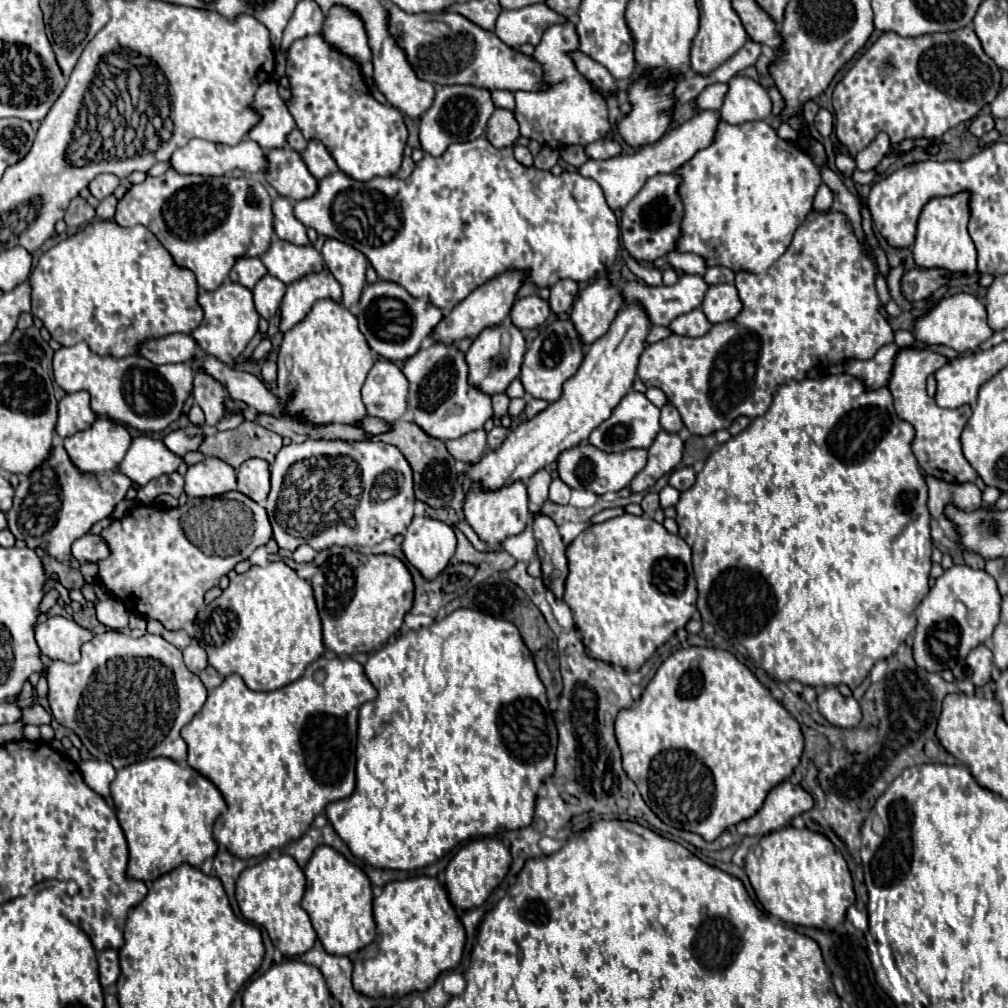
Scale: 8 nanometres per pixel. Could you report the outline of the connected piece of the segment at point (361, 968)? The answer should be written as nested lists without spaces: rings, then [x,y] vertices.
[[[417,876],[417,878],[407,878],[407,880],[393,880],[389,884],[383,886],[383,894],[379,898],[373,900],[373,914],[375,914],[375,922],[377,922],[377,950],[379,954],[375,958],[361,958],[357,956],[353,960],[353,984],[355,988],[359,988],[359,992],[363,992],[365,996],[391,996],[391,998],[401,998],[409,992],[423,992],[425,988],[429,988],[437,976],[449,968],[455,968],[459,962],[461,962],[461,956],[463,956],[463,946],[465,946],[465,928],[461,924],[461,920],[457,918],[455,914],[455,908],[449,900],[449,894],[445,890],[445,886],[437,880],[437,878],[431,878],[431,876]]]

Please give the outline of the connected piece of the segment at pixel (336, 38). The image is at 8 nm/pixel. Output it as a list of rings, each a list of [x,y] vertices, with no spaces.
[[[331,8],[331,16],[327,16],[323,24],[323,36],[327,36],[335,48],[343,48],[347,56],[355,56],[359,64],[371,60],[363,22],[359,16],[351,16],[347,8]]]

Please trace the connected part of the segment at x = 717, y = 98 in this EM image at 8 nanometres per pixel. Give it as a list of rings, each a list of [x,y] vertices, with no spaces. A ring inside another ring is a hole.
[[[709,84],[699,96],[697,96],[697,110],[719,110],[723,104],[723,98],[727,94],[727,84]]]

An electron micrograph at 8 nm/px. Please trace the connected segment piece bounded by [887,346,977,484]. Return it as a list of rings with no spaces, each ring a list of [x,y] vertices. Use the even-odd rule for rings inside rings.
[[[913,346],[901,348],[897,352],[895,364],[893,364],[893,372],[891,372],[891,380],[889,380],[887,388],[893,394],[897,416],[901,420],[913,424],[913,428],[917,432],[915,440],[913,440],[913,452],[915,452],[917,462],[923,468],[923,472],[929,474],[929,476],[935,474],[937,478],[943,478],[947,482],[965,484],[965,482],[975,482],[975,478],[977,478],[977,472],[965,460],[965,456],[961,452],[961,442],[959,442],[961,430],[963,430],[965,422],[971,416],[971,406],[963,404],[957,410],[939,408],[937,402],[933,398],[929,398],[927,390],[925,390],[927,376],[935,374],[941,366],[945,366],[949,362],[951,360],[947,356],[937,354],[937,352],[929,350],[929,348],[923,348],[923,350],[913,348]]]

